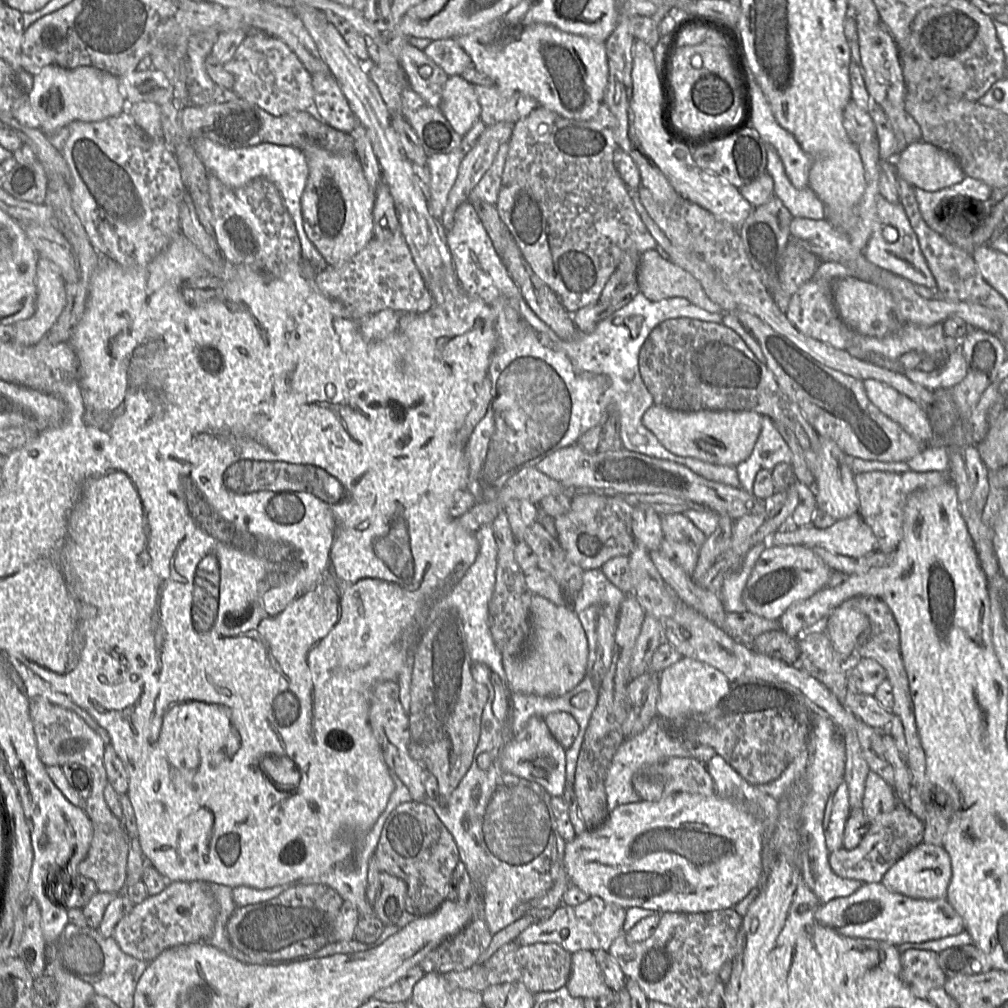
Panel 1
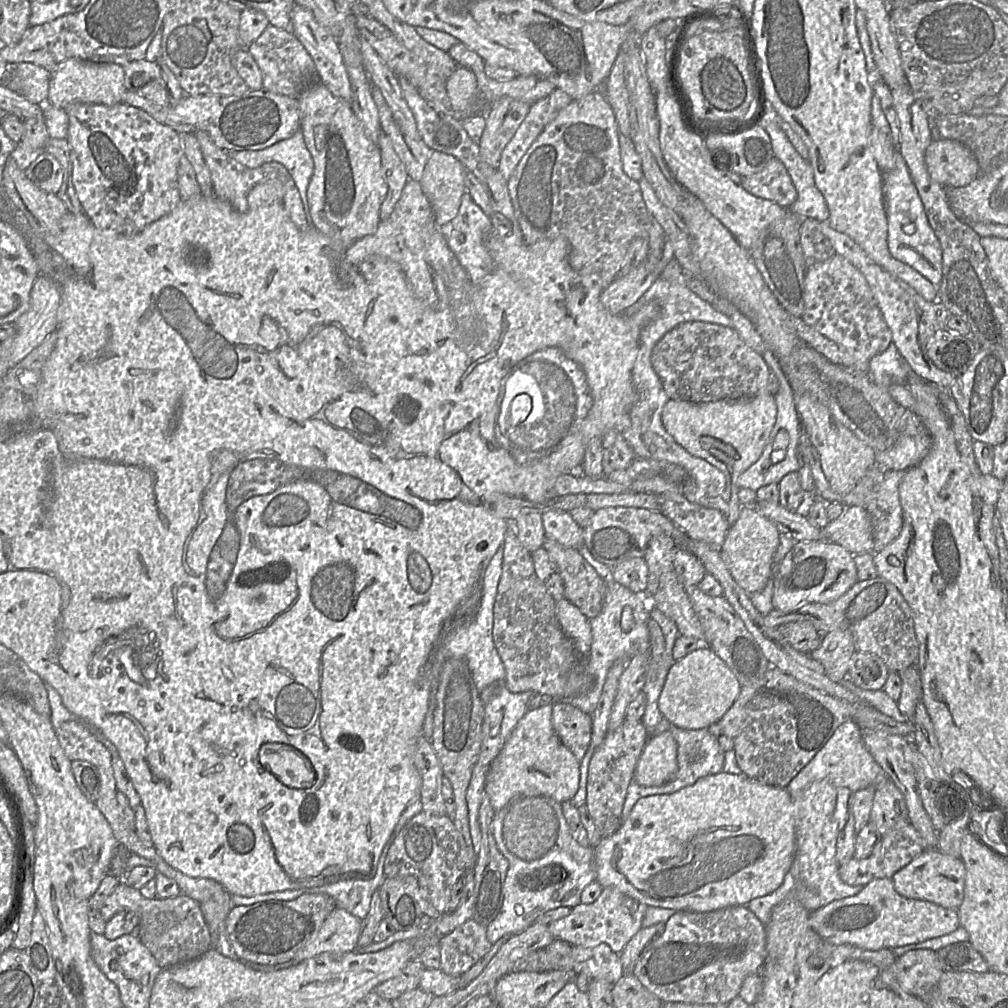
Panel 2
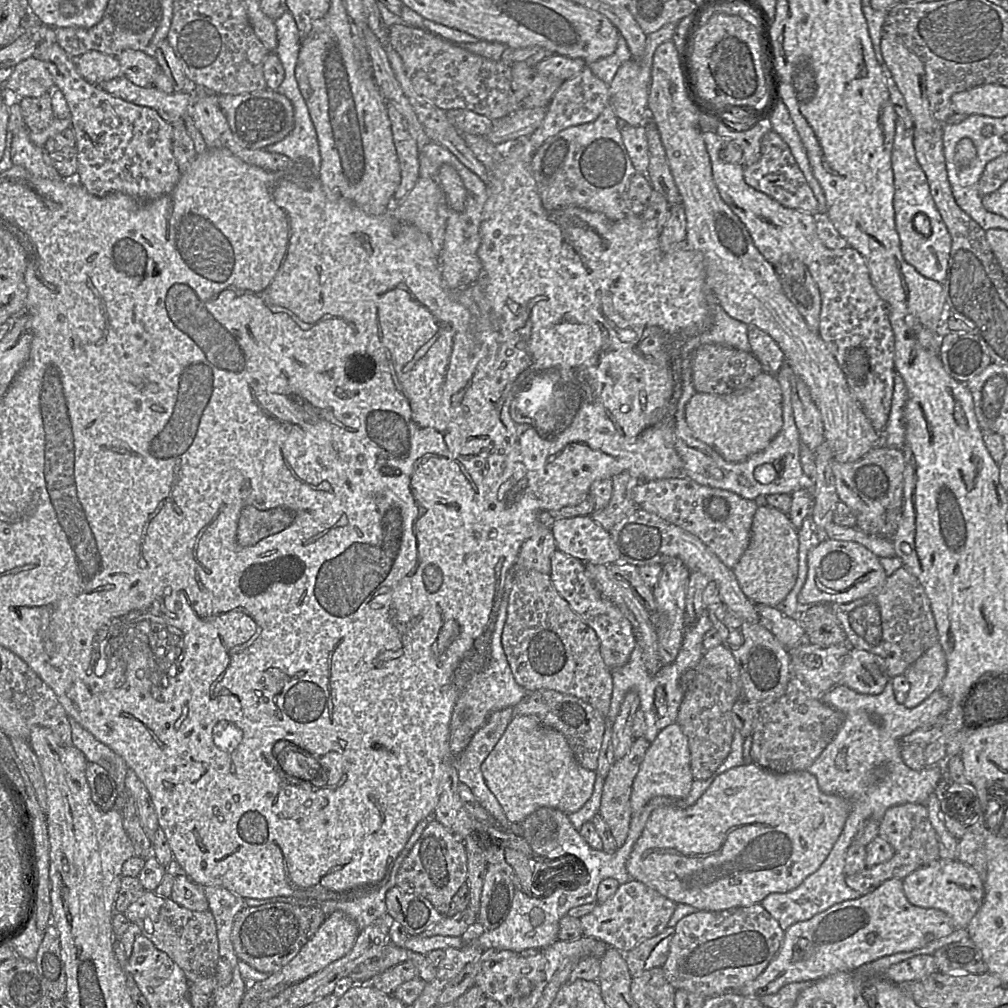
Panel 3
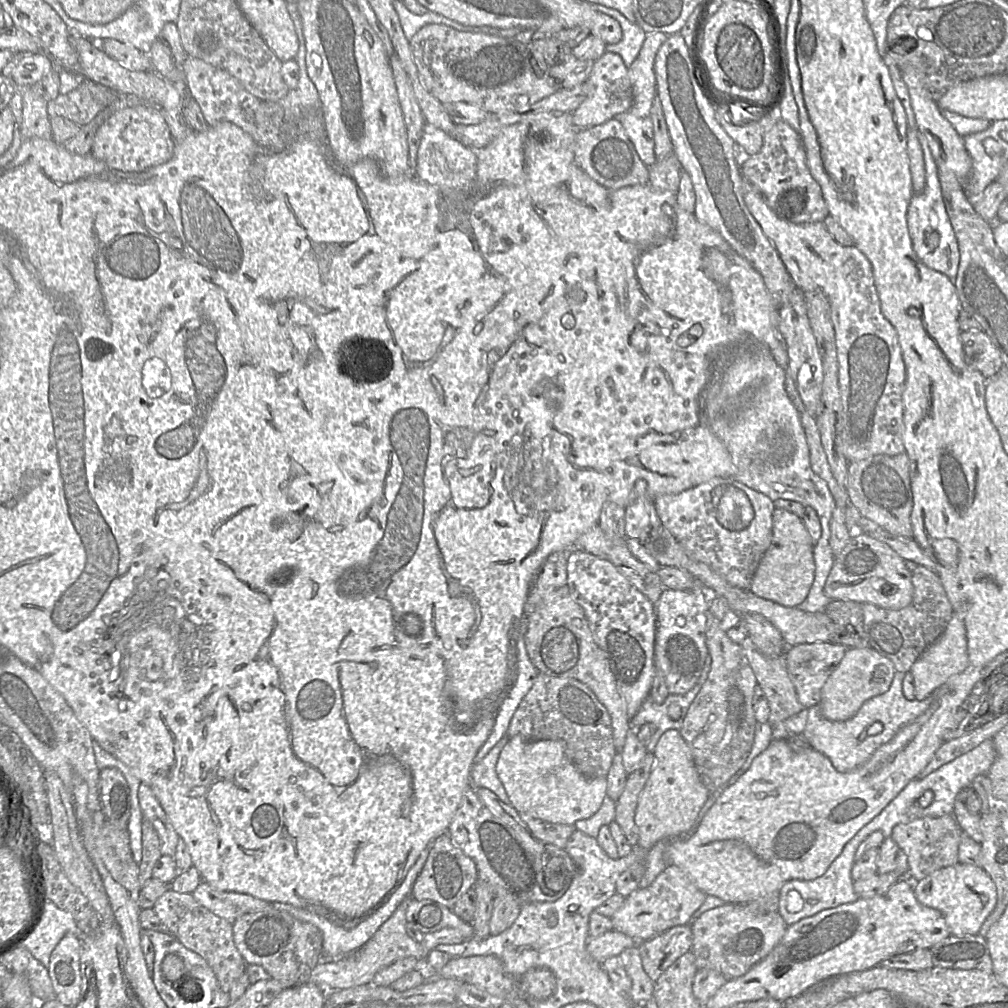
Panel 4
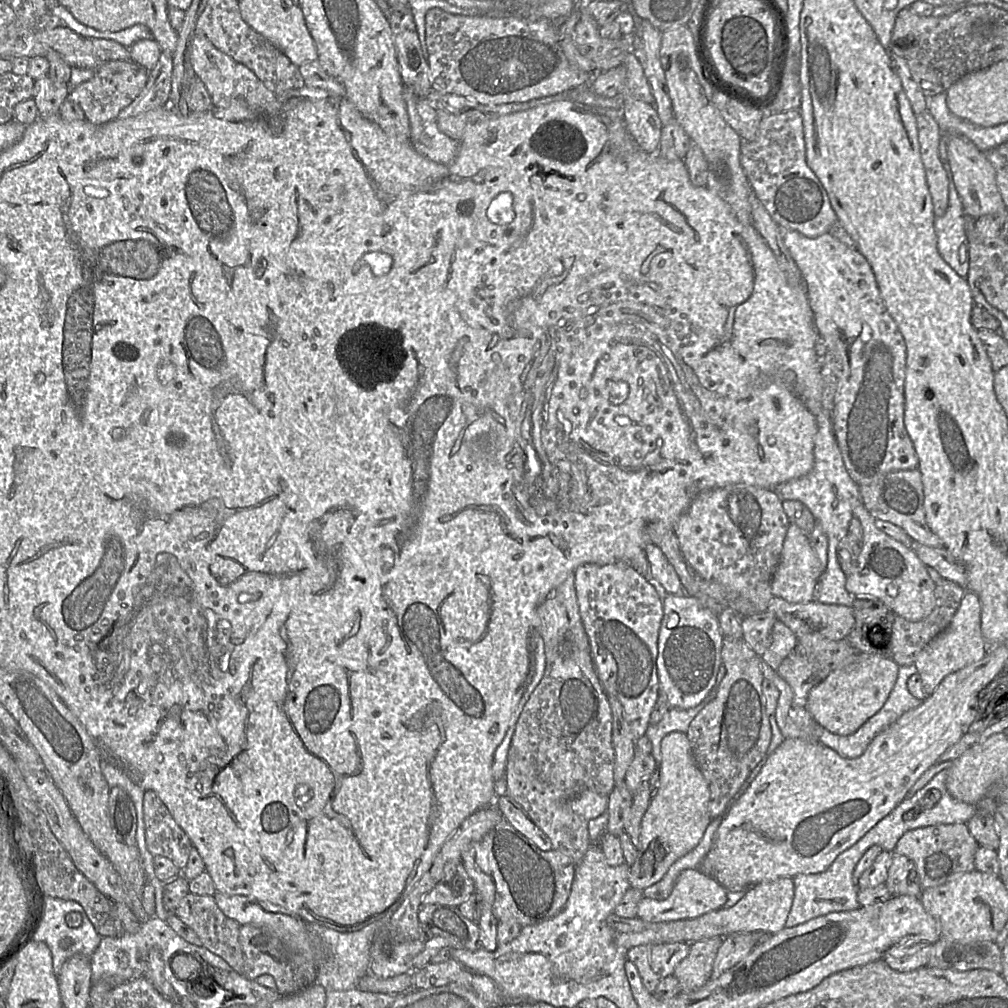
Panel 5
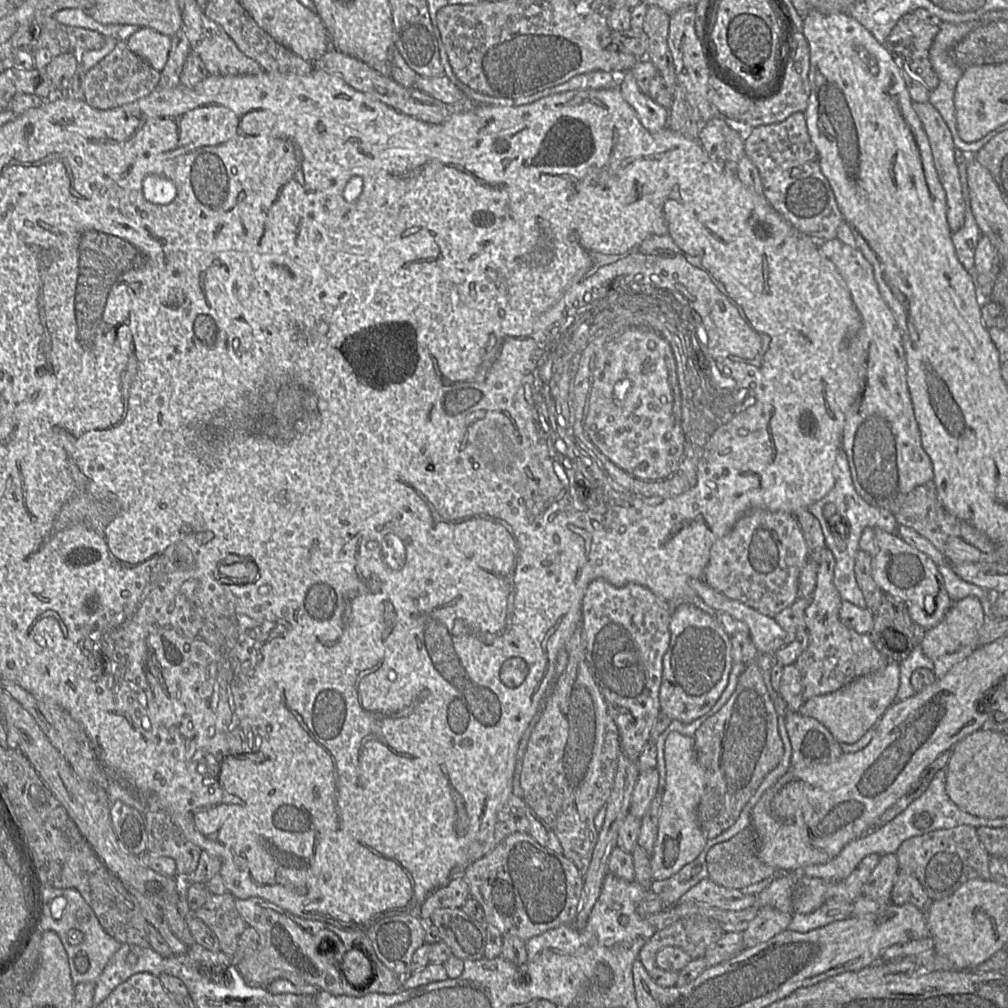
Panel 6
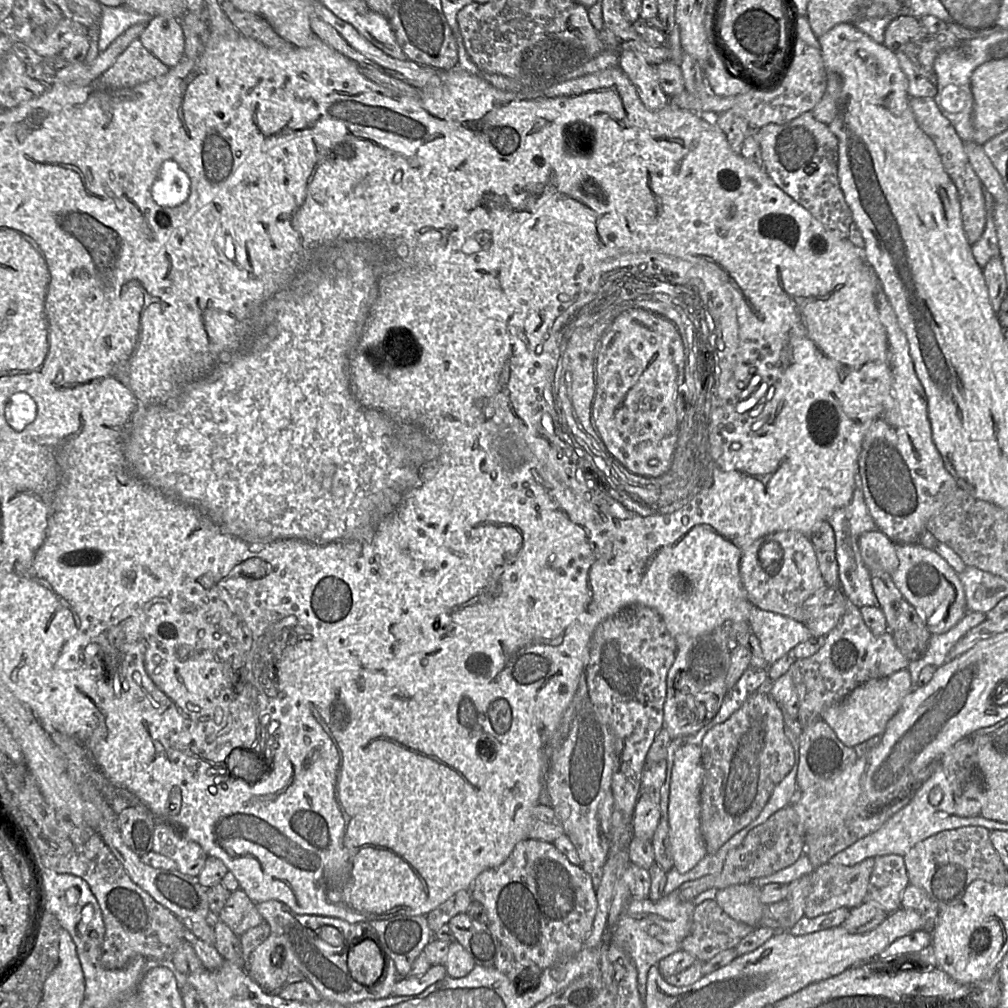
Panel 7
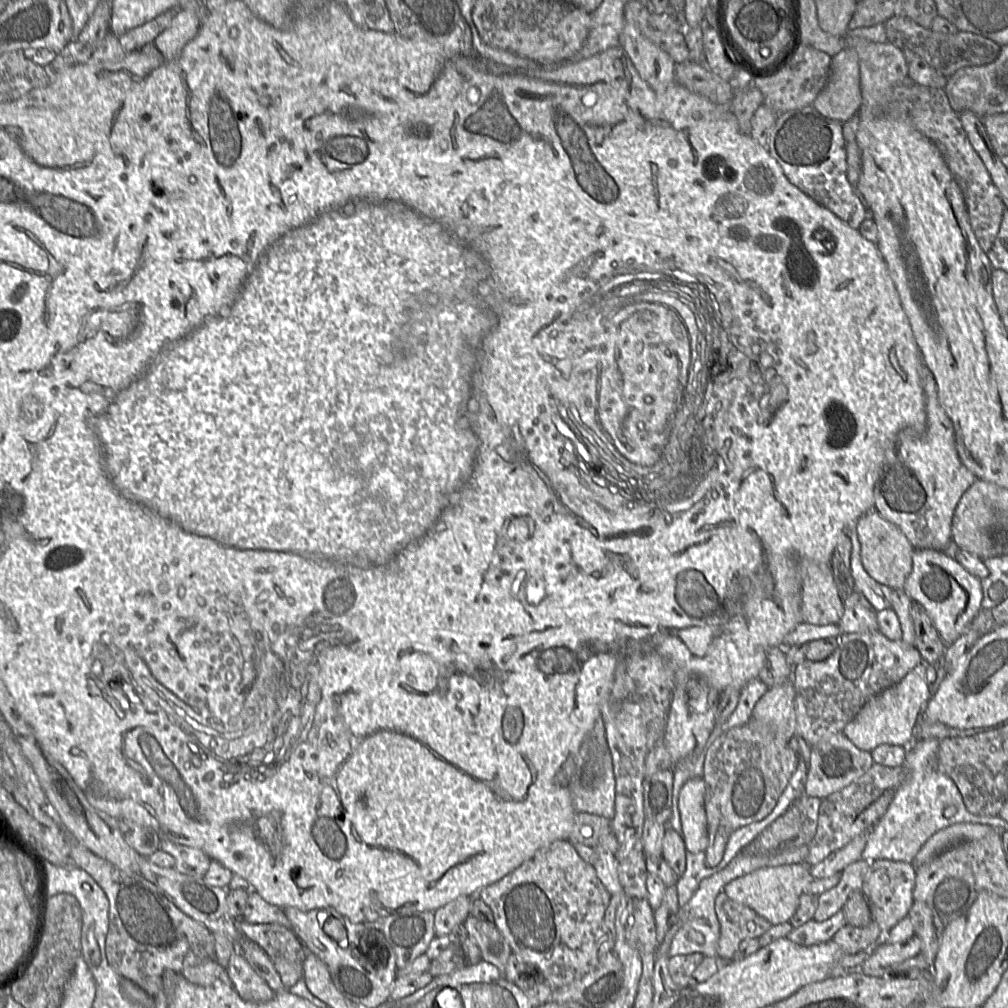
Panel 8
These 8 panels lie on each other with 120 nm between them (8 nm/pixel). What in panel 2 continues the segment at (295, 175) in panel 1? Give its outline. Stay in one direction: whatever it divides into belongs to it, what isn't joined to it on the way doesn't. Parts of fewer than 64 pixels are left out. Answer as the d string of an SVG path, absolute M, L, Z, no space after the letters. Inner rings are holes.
M301 129L289 139L270 147L255 151L231 152L231 157L238 165L249 169L269 162L278 162L285 166L299 191L308 219L306 195L314 171L314 162L306 147Z

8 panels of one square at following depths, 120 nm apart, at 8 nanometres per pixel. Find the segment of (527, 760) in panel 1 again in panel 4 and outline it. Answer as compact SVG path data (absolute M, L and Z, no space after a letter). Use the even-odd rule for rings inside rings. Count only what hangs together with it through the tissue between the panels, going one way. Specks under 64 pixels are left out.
M509 736L496 763L496 774L511 805L531 818L555 824L574 824L592 817L607 795L605 777L586 777L569 760L559 740L528 741Z

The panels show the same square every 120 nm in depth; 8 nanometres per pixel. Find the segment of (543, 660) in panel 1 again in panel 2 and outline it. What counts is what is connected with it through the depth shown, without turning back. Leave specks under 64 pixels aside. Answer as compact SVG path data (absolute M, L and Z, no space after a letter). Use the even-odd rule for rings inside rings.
M565 598L556 601L556 616L564 634L572 640L577 653L581 657L587 657L592 644L590 619Z

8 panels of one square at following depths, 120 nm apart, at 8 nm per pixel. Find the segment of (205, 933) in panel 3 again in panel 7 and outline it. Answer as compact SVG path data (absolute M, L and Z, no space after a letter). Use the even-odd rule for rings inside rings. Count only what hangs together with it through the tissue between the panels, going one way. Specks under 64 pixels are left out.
M241 889L231 893L217 919L226 924L237 936L264 922L256 903Z

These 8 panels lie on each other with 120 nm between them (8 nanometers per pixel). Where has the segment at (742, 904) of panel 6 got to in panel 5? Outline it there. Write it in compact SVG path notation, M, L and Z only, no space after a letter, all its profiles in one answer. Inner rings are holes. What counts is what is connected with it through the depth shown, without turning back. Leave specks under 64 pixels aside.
M686 869L677 877L669 896L663 900L643 897L638 904L637 918L647 923L664 923L683 919L693 919L711 911L716 911L726 906L728 891L713 877L705 875L700 869Z

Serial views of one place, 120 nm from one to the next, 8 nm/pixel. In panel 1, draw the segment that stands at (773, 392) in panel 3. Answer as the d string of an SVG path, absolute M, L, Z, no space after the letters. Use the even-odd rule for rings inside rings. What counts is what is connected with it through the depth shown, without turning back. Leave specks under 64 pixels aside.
M653 405L643 414L642 423L675 455L736 467L751 455L761 431L762 418L761 414L753 411L684 412Z

